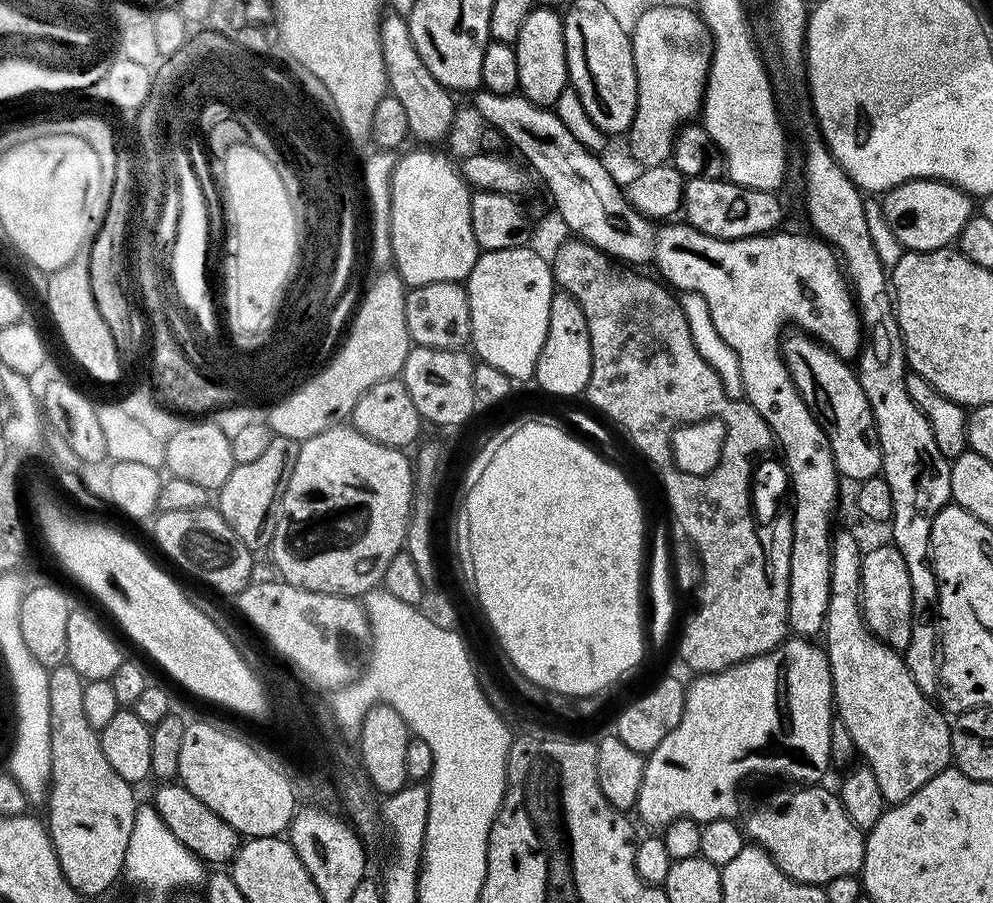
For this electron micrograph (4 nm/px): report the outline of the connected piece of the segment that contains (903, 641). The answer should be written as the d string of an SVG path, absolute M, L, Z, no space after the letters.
M891 542L867 549L862 562L862 586L860 587L860 612L870 631L884 644L903 650L910 646L912 630L912 591L910 574L906 574L906 562Z

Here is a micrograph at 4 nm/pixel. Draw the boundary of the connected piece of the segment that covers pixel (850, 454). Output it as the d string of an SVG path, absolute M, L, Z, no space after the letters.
M799 330L793 333L793 336L785 335L782 340L784 365L787 366L794 386L800 391L806 406L814 409L814 415L830 442L837 473L845 481L853 482L881 475L882 450L878 442L874 414L870 402L866 402L866 394L853 365L841 356L834 355L819 340L813 340Z

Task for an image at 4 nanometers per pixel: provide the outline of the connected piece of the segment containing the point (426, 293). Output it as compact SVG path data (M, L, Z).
M430 282L417 288L407 289L406 302L406 330L408 339L413 345L421 348L437 348L438 350L463 349L469 343L472 335L470 322L470 302L468 290L463 283Z

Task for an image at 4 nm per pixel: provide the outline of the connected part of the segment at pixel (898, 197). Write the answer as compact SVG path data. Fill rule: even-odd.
M905 180L883 193L884 217L900 245L910 252L947 248L959 241L960 232L974 214L973 197L945 180Z

